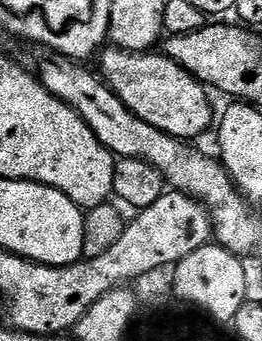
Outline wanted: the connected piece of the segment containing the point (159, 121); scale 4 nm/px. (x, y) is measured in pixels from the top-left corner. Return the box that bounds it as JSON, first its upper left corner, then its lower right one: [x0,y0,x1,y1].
[101,48,216,140]

